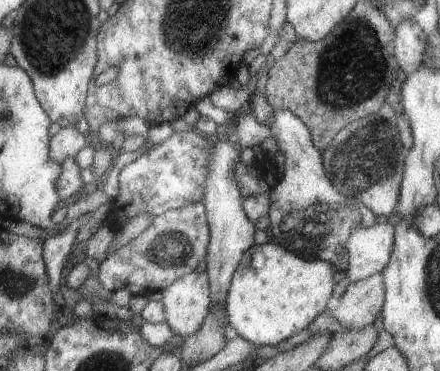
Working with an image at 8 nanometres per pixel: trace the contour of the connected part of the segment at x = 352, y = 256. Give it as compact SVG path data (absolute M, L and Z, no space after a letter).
M389 221L387 223L375 223L373 227L359 229L359 231L351 233L351 237L347 239L345 257L341 259L345 275L349 277L349 281L357 283L357 281L363 281L367 277L381 275L389 263L391 253L393 253L393 241L395 241L395 225L391 225Z

